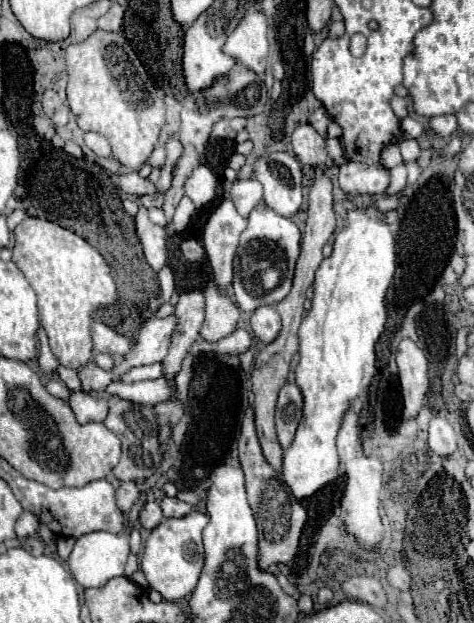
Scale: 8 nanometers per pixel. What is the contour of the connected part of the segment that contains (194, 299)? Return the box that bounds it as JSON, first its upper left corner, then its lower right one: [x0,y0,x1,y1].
[163,291,205,383]

